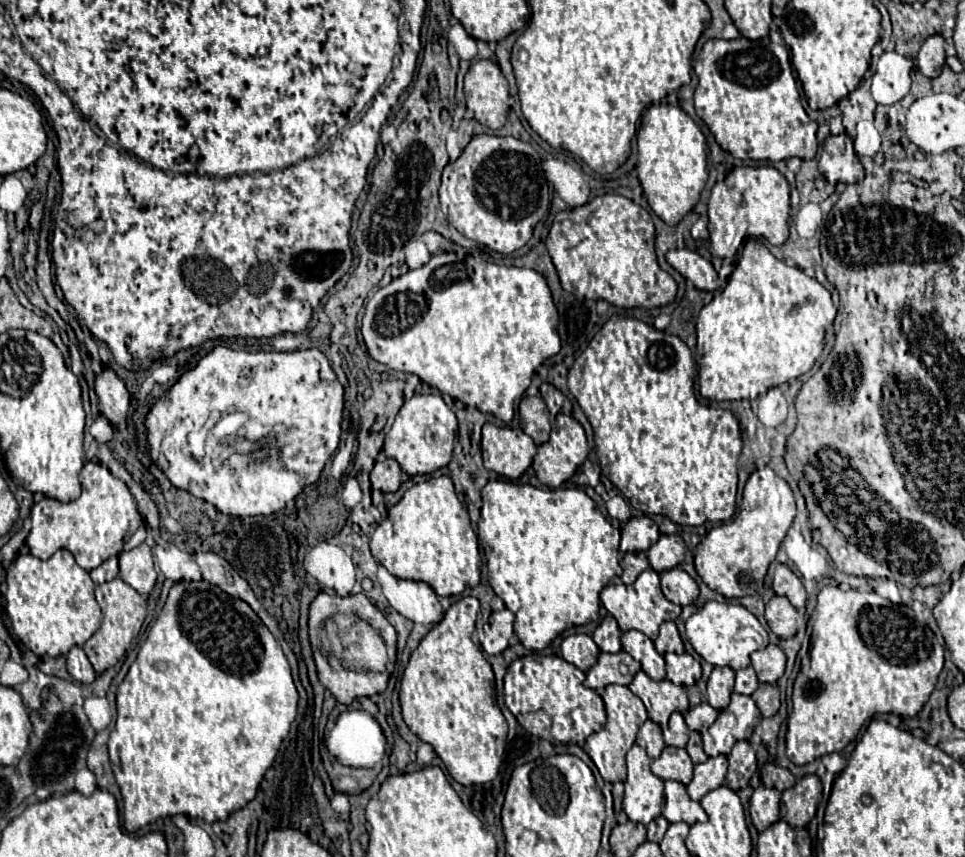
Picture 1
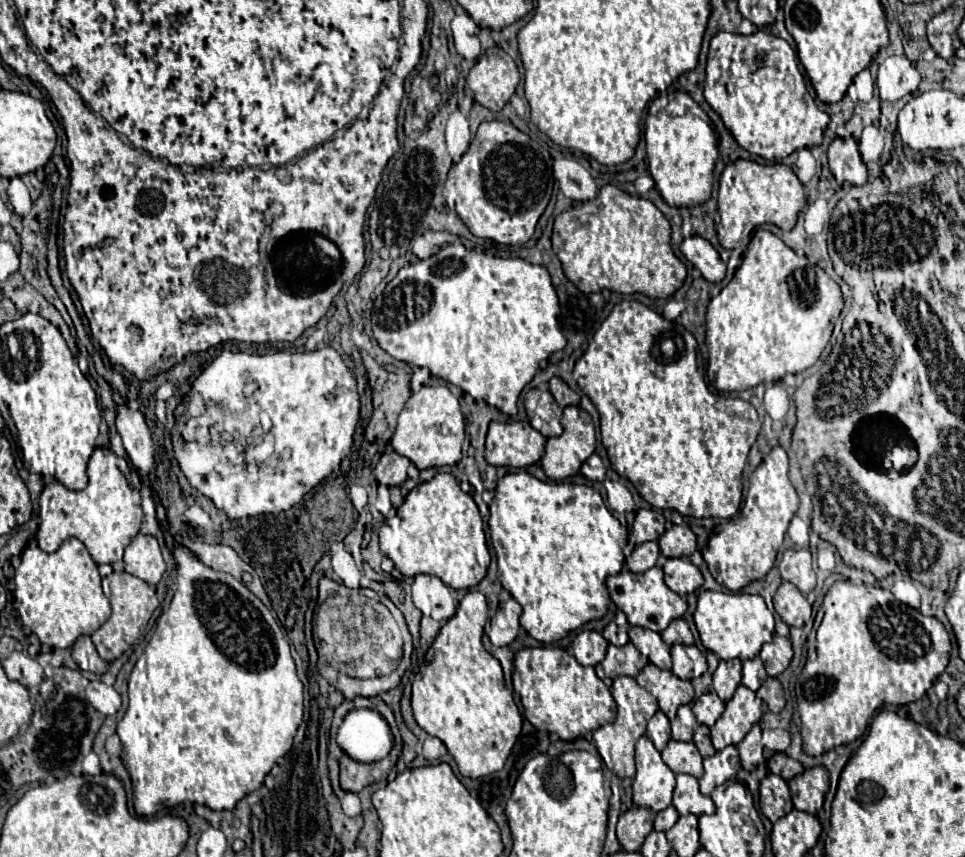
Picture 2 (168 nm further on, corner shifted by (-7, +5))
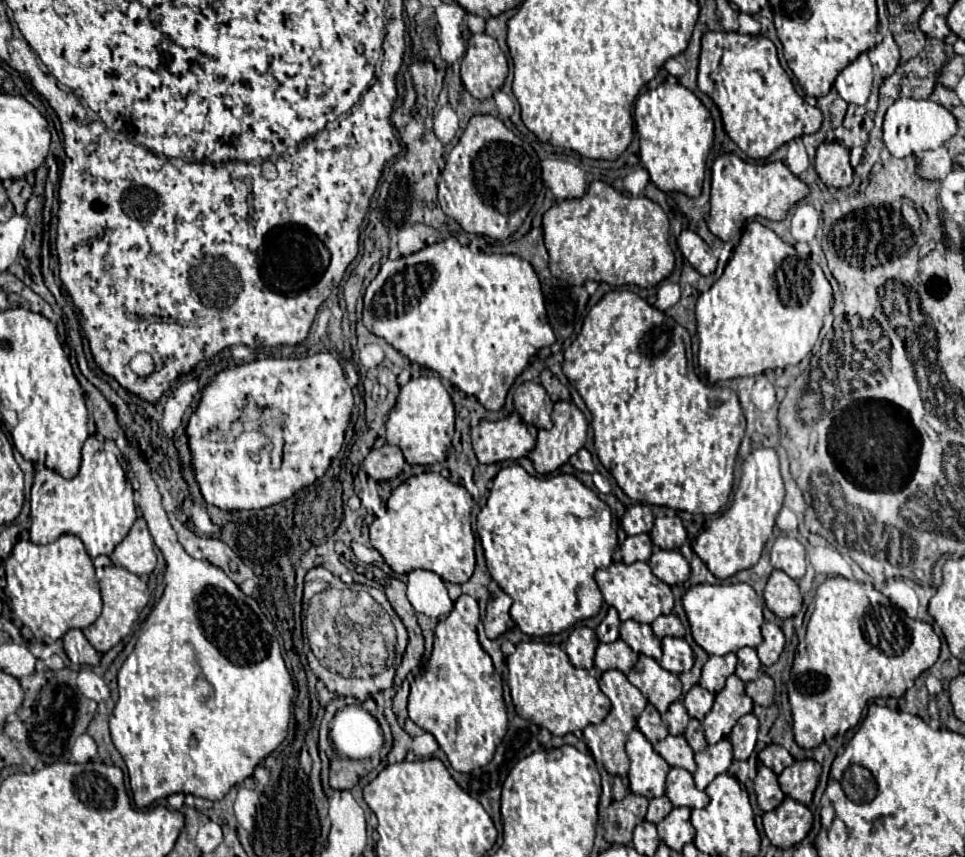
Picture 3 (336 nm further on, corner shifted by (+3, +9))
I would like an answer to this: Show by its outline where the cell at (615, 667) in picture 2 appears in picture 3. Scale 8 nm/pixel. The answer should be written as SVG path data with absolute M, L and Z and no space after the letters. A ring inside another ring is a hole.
M616 640L612 644L600 644L598 646L594 664L602 672L616 668L616 670L628 674L630 668L636 664L636 660L638 660L638 654L634 654L632 648L624 640Z

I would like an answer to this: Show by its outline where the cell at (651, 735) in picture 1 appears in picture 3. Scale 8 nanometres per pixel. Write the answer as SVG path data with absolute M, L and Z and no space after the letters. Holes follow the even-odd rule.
M648 704L648 706L644 708L644 712L640 714L640 718L638 718L638 730L640 730L652 744L656 744L656 742L660 742L662 738L668 736L668 728L664 726L658 710L656 710L652 704Z

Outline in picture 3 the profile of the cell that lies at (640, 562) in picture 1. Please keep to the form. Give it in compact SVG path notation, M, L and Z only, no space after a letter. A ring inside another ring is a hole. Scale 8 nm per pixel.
M638 534L638 536L628 536L622 546L622 558L626 564L632 564L632 562L638 562L638 560L648 560L654 552L654 544L650 540L648 534Z

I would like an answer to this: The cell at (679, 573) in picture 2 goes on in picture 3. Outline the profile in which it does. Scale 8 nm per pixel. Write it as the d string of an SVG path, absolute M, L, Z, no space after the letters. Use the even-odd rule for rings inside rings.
M656 550L650 558L652 572L666 584L684 584L690 576L690 566L686 558L676 550Z

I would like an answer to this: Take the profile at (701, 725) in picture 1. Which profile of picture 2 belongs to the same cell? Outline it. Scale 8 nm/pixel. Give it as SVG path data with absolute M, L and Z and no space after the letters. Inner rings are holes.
M714 692L702 694L698 700L692 702L692 712L700 724L712 726L724 712L724 702Z

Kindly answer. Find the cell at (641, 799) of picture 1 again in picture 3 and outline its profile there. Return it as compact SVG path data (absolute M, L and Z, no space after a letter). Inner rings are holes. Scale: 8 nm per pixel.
M634 728L626 742L626 752L630 756L630 790L646 798L664 796L666 774L670 770L668 762L652 748L646 736Z

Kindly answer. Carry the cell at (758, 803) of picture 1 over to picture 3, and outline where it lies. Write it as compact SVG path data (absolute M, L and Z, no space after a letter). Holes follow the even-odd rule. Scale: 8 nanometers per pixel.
M766 766L758 768L758 776L754 780L754 790L756 790L756 796L758 796L758 806L764 812L778 808L778 804L784 800L784 792L778 786L776 774Z

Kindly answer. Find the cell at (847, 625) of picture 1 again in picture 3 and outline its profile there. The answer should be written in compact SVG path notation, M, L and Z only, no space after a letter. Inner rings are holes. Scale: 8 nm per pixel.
M842 576L828 578L818 586L814 604L816 606L806 630L806 656L796 656L788 680L794 740L804 750L814 750L824 739L854 728L872 698L900 698L914 686L914 680L938 660L940 654L940 638L932 626L908 618L872 584L858 584Z

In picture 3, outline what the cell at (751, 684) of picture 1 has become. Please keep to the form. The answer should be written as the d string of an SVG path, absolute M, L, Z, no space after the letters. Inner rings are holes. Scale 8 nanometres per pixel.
M740 648L738 650L738 666L736 666L736 676L744 682L754 680L754 676L758 676L760 672L760 660L756 656L754 648Z

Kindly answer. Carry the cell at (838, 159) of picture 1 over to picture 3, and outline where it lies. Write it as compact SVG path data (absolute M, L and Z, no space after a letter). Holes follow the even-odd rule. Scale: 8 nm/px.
M824 142L818 146L818 158L814 160L814 166L818 162L818 176L826 186L832 188L846 188L852 184L852 166L850 166L850 152L840 142Z

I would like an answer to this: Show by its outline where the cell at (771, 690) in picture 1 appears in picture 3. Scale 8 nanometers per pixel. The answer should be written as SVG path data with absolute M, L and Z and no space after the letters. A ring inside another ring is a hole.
M760 674L756 680L746 682L746 694L754 700L758 706L770 706L774 700L774 682L768 674Z

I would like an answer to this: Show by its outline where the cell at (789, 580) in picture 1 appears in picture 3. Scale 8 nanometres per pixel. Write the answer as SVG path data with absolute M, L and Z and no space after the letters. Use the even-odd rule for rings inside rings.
M778 536L772 550L770 550L770 556L772 556L772 566L776 570L782 570L786 572L790 578L794 580L800 580L804 576L804 570L806 570L806 556L804 556L804 546L792 538L792 536Z

